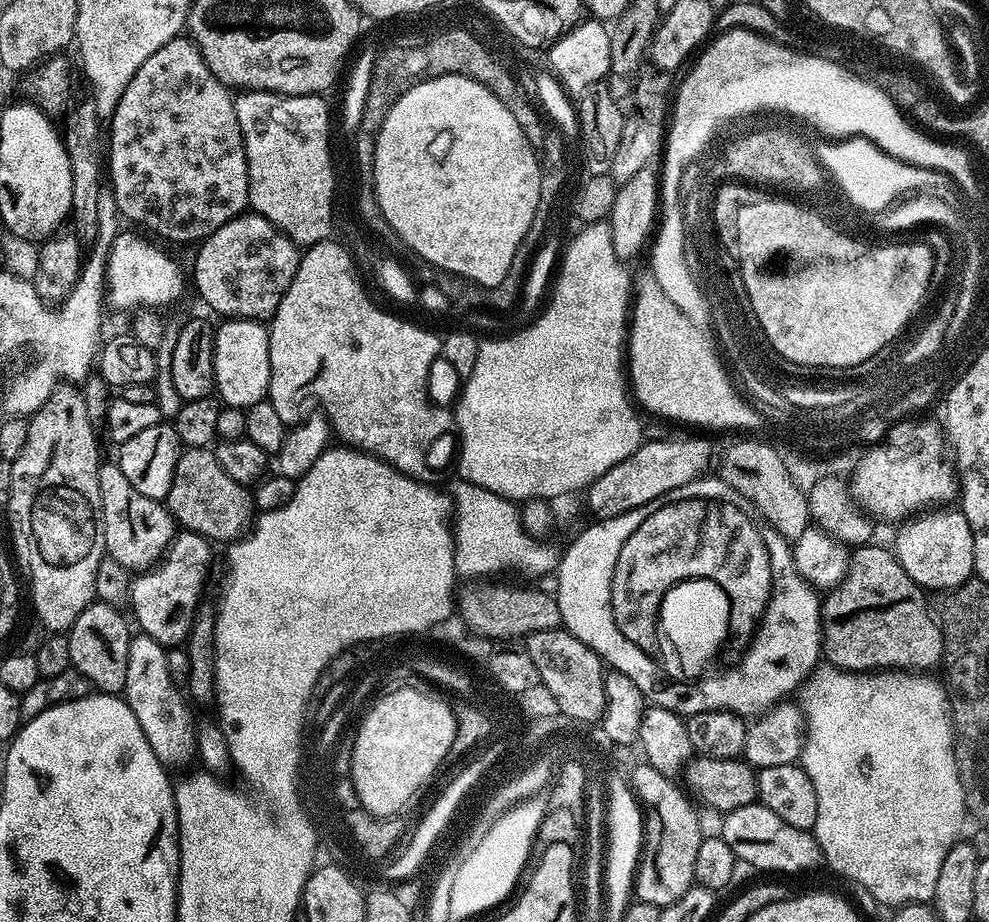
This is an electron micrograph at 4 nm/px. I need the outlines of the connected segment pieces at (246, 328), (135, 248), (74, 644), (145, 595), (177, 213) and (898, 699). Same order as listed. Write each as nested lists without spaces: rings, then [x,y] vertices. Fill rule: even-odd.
[[[228,318],[216,328],[214,338],[215,391],[229,408],[248,409],[265,399],[270,382],[268,328],[258,320]]]
[[[121,231],[111,248],[105,265],[108,300],[116,308],[135,310],[139,307],[163,308],[172,303],[182,292],[184,280],[177,264],[162,250],[146,239]]]
[[[93,602],[72,623],[66,635],[70,646],[72,667],[81,672],[100,694],[120,694],[126,686],[126,658],[130,631],[124,621],[125,613],[109,604]]]
[[[181,531],[169,544],[162,563],[133,579],[130,609],[136,615],[143,635],[165,646],[180,646],[187,641],[192,619],[198,611],[196,603],[208,580],[208,548],[209,541],[197,532]]]
[[[181,34],[176,39],[166,42],[166,46],[154,50],[154,54],[150,54],[150,58],[146,58],[146,62],[142,62],[138,74],[134,74],[134,78],[130,78],[130,82],[126,86],[126,94],[122,94],[122,98],[114,110],[110,127],[112,127],[112,133],[109,136],[107,133],[106,136],[106,172],[108,176],[112,175],[110,185],[114,192],[114,198],[117,199],[117,210],[125,221],[133,220],[134,223],[141,224],[142,227],[149,228],[150,231],[157,232],[158,235],[165,236],[166,239],[173,240],[176,244],[188,244],[191,240],[193,242],[204,240],[210,234],[214,234],[214,230],[218,230],[228,220],[241,215],[248,208],[246,150],[238,126],[233,93],[218,78],[214,78],[210,66],[206,66],[206,62],[202,58],[198,46],[192,43],[187,35]]]
[[[820,666],[804,681],[798,692],[798,707],[806,725],[806,735],[802,740],[802,766],[806,774],[810,774],[810,782],[814,782],[814,794],[818,794],[818,818],[814,829],[816,845],[820,848],[825,865],[828,863],[838,875],[853,880],[860,888],[865,888],[880,904],[903,906],[931,901],[934,886],[938,886],[938,870],[942,870],[946,854],[961,839],[960,831],[966,828],[963,786],[953,748],[949,695],[941,681],[939,684],[928,676],[931,675],[921,674],[916,670],[845,672],[843,668]]]

